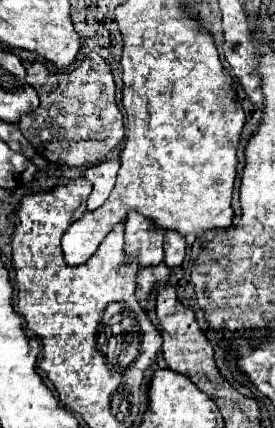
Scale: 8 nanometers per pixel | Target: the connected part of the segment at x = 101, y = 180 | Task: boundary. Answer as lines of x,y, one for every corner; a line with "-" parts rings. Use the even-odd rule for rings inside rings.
115,159
101,161
99,165
89,167
85,171
85,179
93,183
93,191
91,191
89,203
87,203
89,211
95,211
97,207
101,207
107,201
113,185
115,185
117,171
119,171
119,161
115,161

